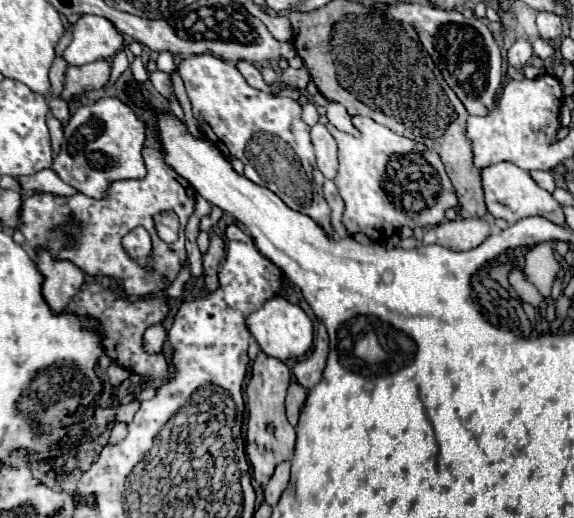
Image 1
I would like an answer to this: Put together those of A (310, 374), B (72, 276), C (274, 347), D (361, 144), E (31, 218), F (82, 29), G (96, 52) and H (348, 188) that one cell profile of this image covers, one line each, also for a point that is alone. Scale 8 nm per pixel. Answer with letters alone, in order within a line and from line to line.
A
B
C
D H
E
F G

